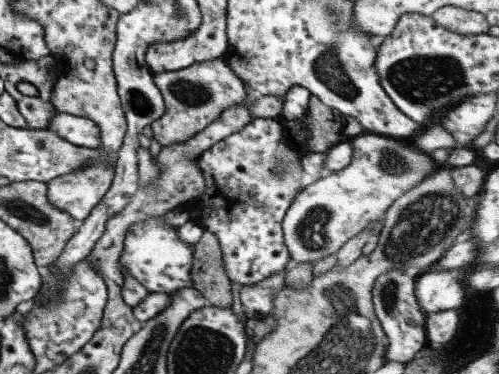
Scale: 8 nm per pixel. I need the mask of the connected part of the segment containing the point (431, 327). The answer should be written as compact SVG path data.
M459 309L432 312L426 316L426 335L430 346L445 346L459 328Z

